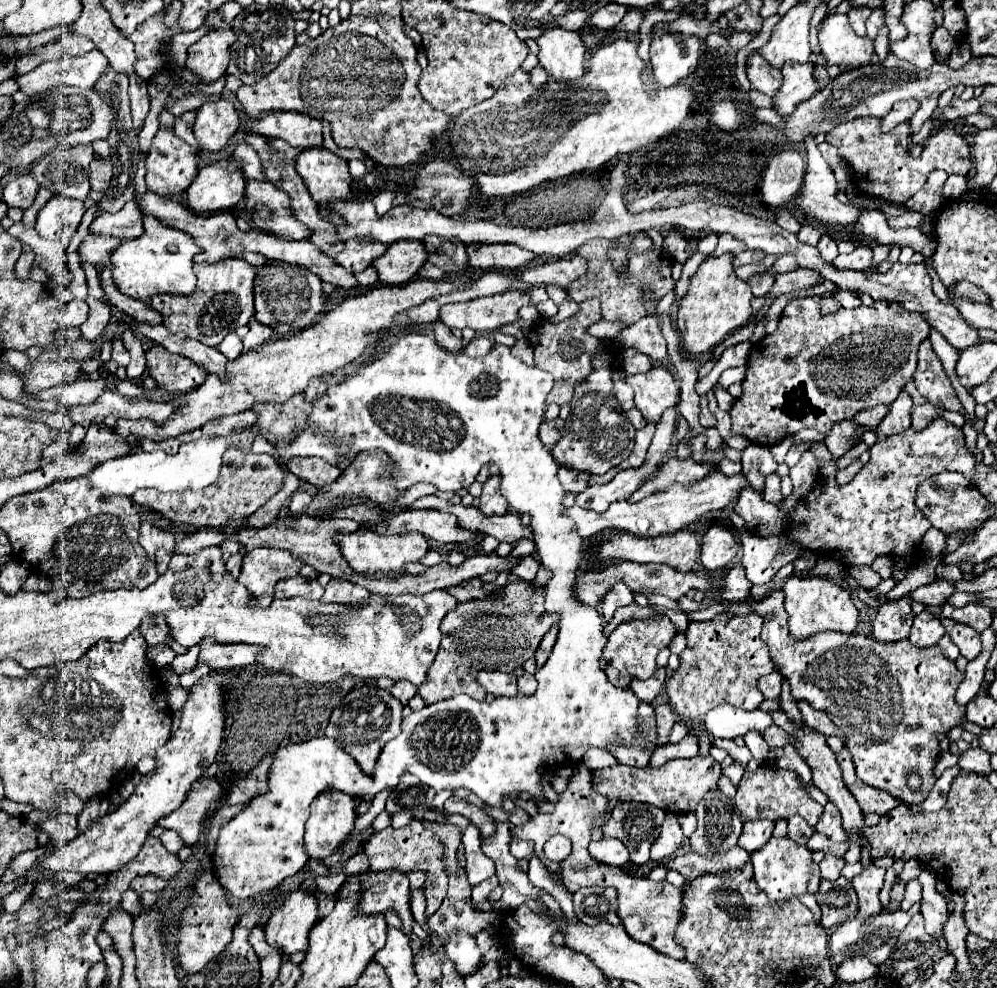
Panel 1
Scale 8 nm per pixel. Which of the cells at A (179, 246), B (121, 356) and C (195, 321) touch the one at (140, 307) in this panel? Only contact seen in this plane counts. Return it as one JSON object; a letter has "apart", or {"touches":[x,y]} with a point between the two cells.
{"A":{"touches":[121,291]},"B":"apart","C":{"touches":[156,311]}}

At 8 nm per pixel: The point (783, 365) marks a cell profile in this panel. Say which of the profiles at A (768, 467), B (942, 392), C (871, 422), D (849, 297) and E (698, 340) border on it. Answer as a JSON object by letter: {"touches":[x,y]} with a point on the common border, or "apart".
{"A":{"touches":[759,444]},"B":{"touches":[917,357]},"C":{"touches":[869,409]},"D":{"touches":[851,308]},"E":"apart"}

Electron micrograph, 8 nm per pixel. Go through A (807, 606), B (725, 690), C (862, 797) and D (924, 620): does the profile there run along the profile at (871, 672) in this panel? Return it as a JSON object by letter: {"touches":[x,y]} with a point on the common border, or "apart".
{"A":{"touches":[809,635]},"B":{"touches":[762,638]},"C":{"touches":[867,783]},"D":{"touches":[918,646]}}

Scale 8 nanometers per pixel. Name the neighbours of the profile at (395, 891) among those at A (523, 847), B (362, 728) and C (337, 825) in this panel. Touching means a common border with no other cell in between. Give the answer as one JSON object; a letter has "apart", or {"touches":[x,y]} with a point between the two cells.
{"A":"apart","B":"apart","C":"apart"}

